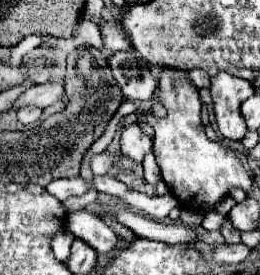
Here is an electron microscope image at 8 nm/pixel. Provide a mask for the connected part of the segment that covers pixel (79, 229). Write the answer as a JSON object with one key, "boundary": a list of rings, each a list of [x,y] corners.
{"boundary":[[[90,211],[70,213],[66,217],[66,225],[76,239],[94,247],[96,253],[110,253],[116,247],[116,233],[98,215],[90,215]]]}

